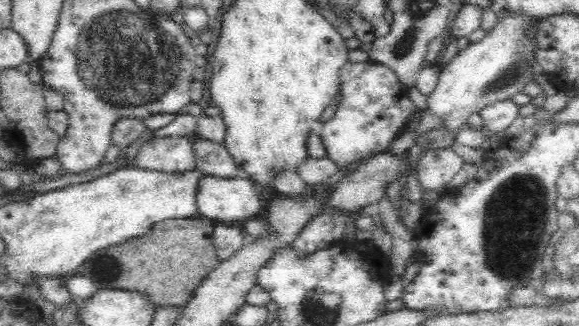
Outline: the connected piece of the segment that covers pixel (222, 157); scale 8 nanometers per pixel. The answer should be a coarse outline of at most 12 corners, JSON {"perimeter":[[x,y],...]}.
{"perimeter":[[196,138],[196,169],[236,177],[237,164],[224,144]]}

